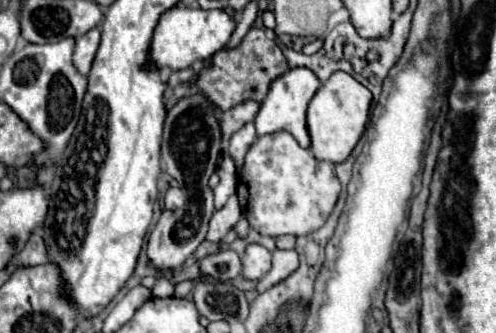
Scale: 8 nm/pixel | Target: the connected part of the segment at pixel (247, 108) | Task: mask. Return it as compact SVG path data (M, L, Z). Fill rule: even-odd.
M243 101L241 105L235 105L233 109L227 109L221 117L221 131L223 131L223 141L227 143L229 137L239 131L245 123L253 121L261 103L259 101Z

